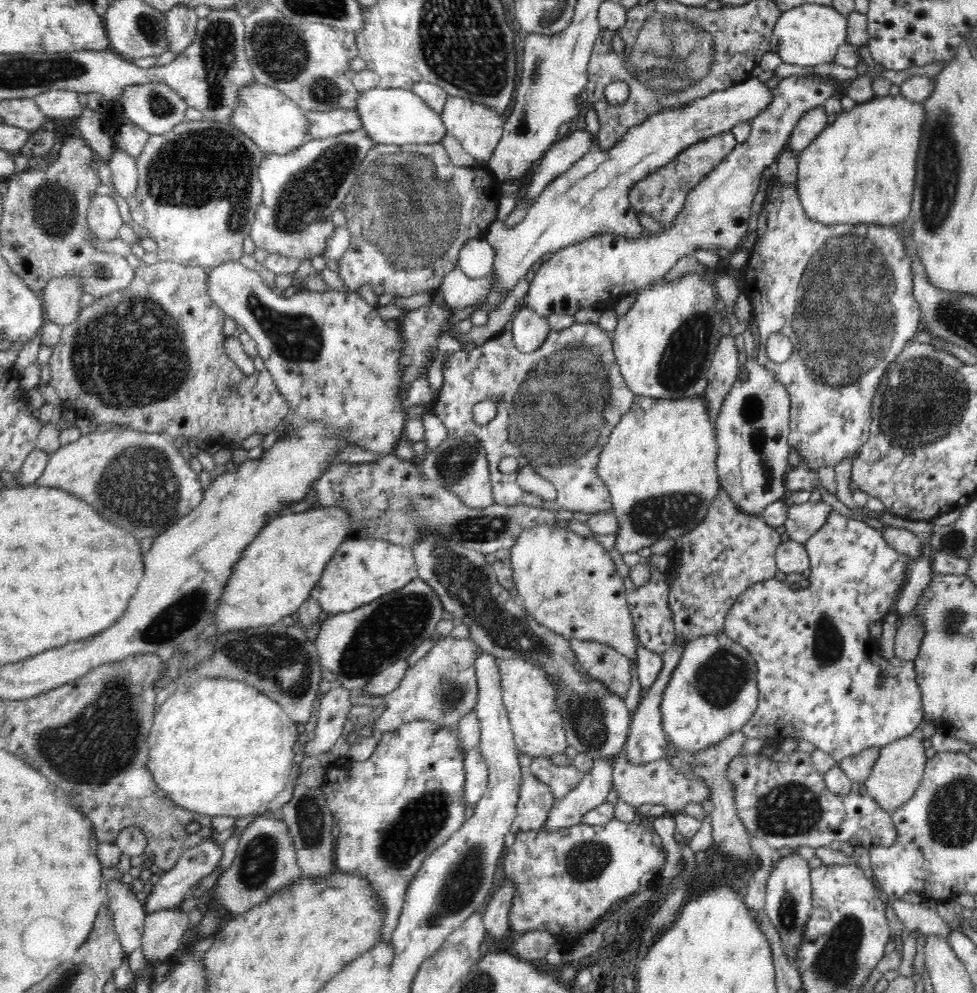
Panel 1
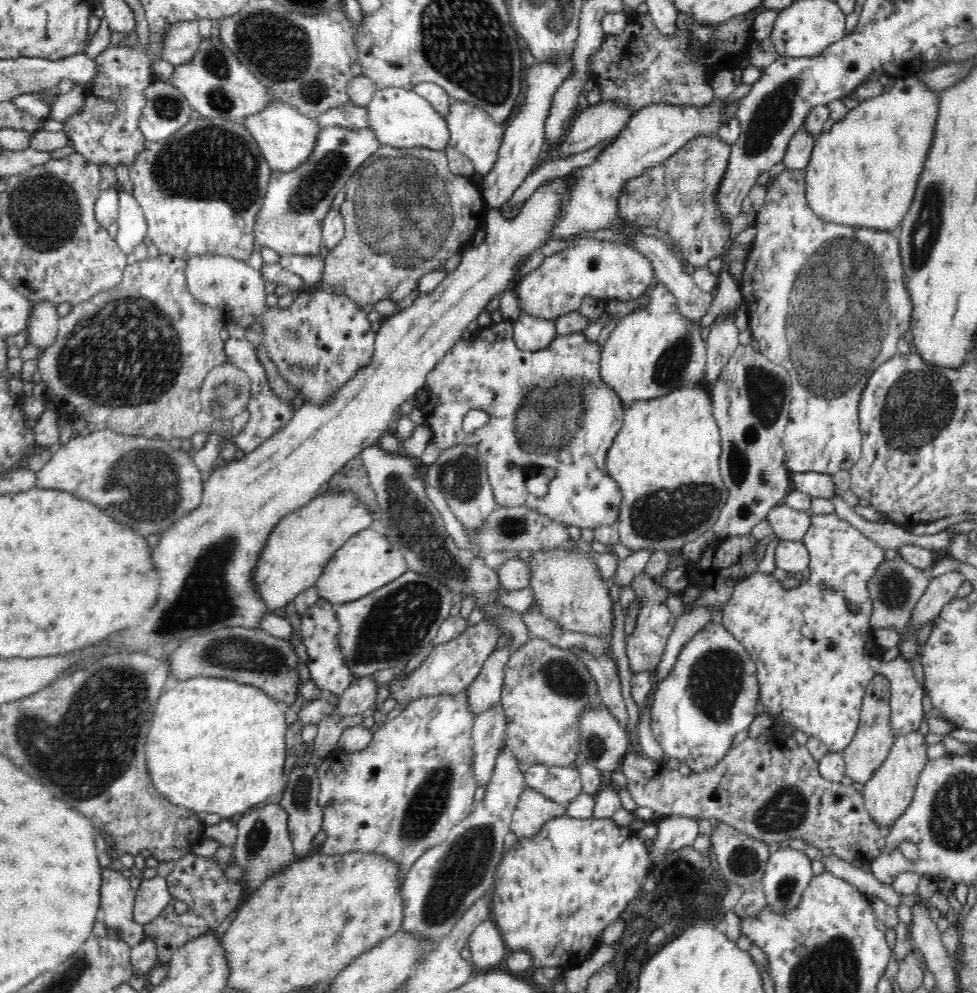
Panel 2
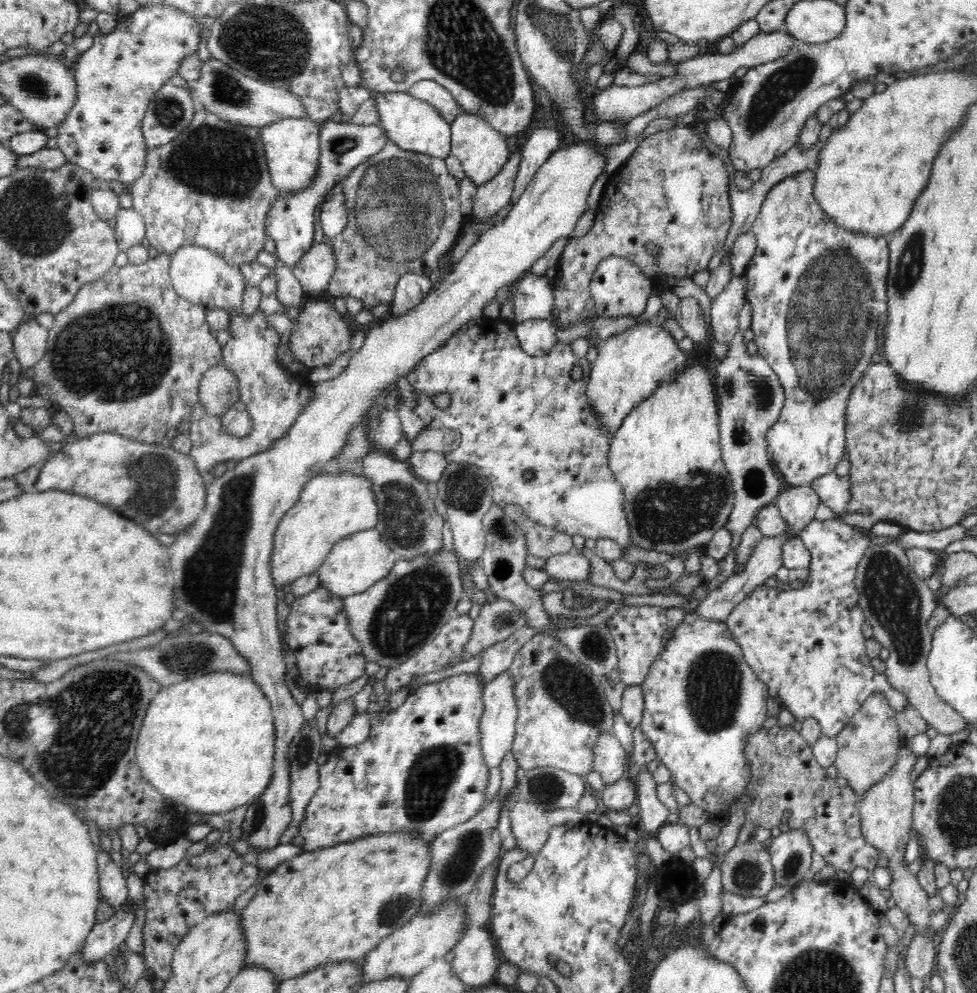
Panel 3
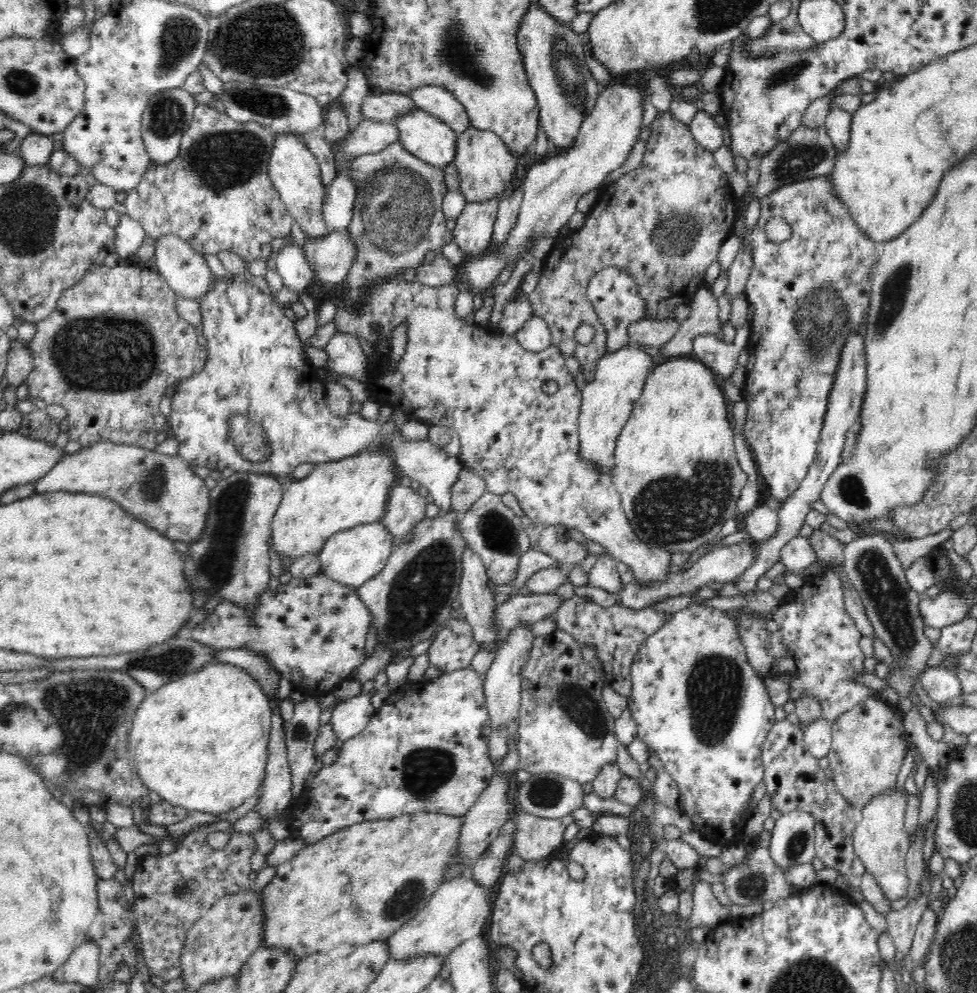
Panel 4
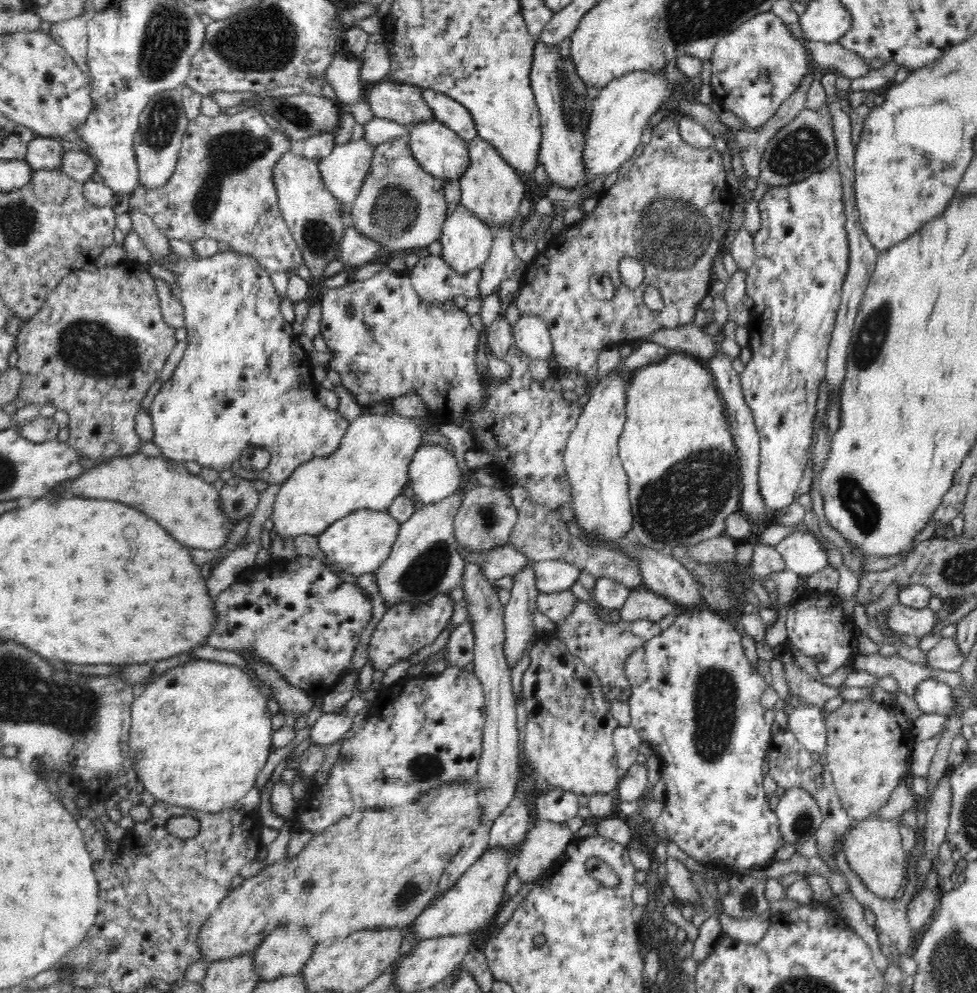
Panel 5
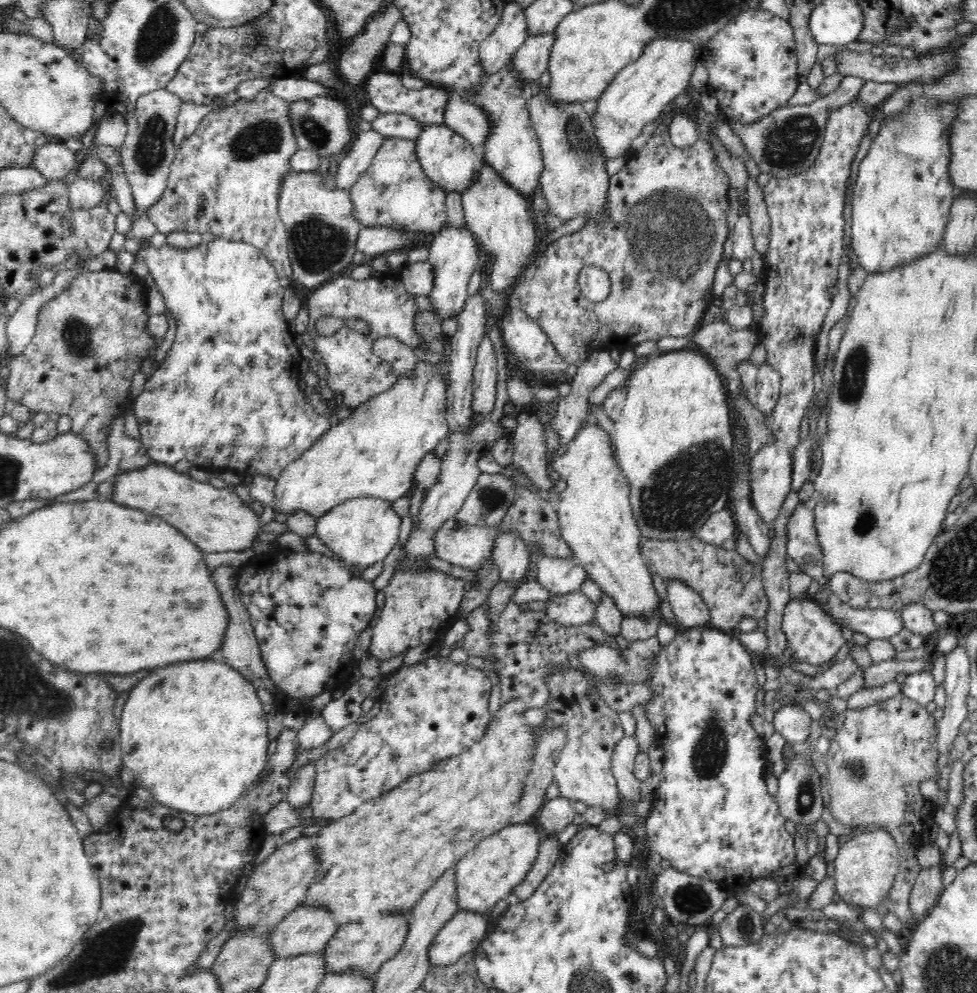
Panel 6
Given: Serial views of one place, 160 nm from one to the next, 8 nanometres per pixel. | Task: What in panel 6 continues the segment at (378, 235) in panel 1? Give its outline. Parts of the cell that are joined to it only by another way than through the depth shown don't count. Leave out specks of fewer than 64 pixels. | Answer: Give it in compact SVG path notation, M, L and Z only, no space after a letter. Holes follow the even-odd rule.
M387 137L370 167L350 186L354 214L363 227L391 226L418 237L430 237L446 225L447 192L423 172L415 146L415 140Z

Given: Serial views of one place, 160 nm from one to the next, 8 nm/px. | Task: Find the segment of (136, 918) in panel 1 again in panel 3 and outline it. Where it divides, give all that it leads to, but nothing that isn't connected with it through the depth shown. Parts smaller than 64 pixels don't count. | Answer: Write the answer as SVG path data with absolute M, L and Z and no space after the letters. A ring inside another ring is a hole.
M102 850L97 853L97 869L101 900L109 902L115 910L121 910L130 900L122 869L112 861L108 853Z

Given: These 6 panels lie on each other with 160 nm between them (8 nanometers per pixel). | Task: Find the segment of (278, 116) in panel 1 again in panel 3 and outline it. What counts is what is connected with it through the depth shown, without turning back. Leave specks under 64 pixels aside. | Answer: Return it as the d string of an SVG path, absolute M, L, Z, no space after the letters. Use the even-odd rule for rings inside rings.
M285 118L258 128L271 181L279 192L297 193L315 177L320 158L319 131L320 125L308 118Z

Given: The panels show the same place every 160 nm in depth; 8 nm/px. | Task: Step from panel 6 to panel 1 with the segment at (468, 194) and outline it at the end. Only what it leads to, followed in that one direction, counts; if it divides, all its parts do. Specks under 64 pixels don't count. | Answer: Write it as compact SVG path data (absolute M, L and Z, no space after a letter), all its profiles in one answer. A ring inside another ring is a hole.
M448 96L440 115L447 128L447 133L460 141L462 148L475 159L476 167L487 168L490 156L494 154L494 149L503 135L505 123L502 114L490 107L476 104L469 99Z

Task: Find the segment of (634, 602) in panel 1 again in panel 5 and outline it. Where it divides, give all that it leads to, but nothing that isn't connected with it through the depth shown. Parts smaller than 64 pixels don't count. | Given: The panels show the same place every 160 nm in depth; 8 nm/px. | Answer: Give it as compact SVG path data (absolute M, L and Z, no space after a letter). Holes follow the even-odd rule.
M577 600L570 616L558 623L558 637L564 639L565 646L574 656L582 659L598 676L602 685L603 694L609 701L627 701L632 694L627 673L625 672L625 660L648 640L656 638L662 630L659 623L638 619L619 622L606 622L596 613L596 609L587 601Z

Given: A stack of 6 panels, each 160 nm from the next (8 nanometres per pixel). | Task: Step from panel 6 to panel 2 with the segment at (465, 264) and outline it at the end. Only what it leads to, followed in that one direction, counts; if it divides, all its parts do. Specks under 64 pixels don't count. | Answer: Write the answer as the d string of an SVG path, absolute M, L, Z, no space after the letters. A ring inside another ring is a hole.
M573 56L562 66L547 64L547 62L529 63L530 70L526 76L526 96L524 104L518 108L516 116L510 120L508 126L504 126L503 139L498 152L498 160L490 173L482 176L480 180L480 195L486 203L488 209L499 209L501 205L512 198L515 190L524 182L531 173L533 165L539 160L539 156L544 146L544 126L546 118L550 114L553 97L560 89L560 86L570 78L573 71Z

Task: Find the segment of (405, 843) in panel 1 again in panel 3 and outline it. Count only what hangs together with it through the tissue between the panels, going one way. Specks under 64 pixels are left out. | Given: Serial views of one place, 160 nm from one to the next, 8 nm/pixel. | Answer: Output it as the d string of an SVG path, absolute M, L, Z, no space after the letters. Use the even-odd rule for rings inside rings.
M460 673L444 678L434 684L420 685L414 692L410 692L404 703L393 713L388 713L385 717L376 720L371 726L368 738L362 743L354 746L342 747L342 752L338 754L332 752L327 761L319 766L319 786L306 806L306 818L298 824L298 832L304 838L304 852L316 851L336 843L350 842L351 839L362 838L363 835L386 834L394 830L420 831L421 838L432 842L440 833L456 825L468 822L488 801L484 793L489 784L489 767L485 761L485 755L481 751L480 724L483 715L483 680L479 673Z

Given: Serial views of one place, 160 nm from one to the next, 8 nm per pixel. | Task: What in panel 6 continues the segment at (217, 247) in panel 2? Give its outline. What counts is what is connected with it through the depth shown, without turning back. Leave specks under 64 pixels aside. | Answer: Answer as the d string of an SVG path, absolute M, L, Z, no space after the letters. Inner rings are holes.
M268 88L261 90L254 102L238 100L230 108L213 110L198 122L194 134L181 142L167 187L146 215L156 225L157 231L165 235L178 231L210 232L216 237L251 244L270 261L279 278L291 279L288 237L279 215L278 199L281 182L291 171L291 158L297 150L297 140L289 119L289 102L278 98Z

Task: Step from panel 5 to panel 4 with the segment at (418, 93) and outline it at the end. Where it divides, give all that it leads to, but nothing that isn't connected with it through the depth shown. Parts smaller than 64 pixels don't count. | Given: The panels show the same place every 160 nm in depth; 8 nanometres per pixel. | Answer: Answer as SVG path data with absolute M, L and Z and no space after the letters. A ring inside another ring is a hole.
M383 92L379 96L367 95L361 105L361 115L364 119L394 122L401 114L413 112L416 109L410 94L398 92Z

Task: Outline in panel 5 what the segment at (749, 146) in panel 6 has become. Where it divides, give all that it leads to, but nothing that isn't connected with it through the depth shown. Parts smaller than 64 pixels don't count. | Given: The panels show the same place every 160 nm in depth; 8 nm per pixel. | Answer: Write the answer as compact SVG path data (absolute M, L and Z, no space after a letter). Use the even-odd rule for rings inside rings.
M827 105L818 110L802 108L788 124L782 126L764 150L758 181L772 186L790 186L803 182L808 176L820 173L836 163L837 146L832 128L832 115Z

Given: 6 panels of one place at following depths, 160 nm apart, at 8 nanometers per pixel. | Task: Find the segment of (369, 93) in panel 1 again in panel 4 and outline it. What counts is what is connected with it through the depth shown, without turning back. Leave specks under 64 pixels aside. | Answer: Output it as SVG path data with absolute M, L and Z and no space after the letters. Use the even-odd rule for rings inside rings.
M416 108L401 114L394 123L399 130L398 141L415 158L443 171L454 162L457 133L440 119Z

